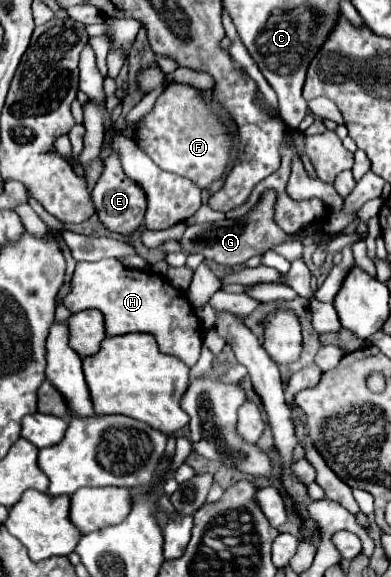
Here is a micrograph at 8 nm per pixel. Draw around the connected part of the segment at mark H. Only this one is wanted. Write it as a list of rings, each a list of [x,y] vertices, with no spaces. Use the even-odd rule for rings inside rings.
[[[116,258],[98,262],[78,262],[72,276],[72,292],[64,298],[72,312],[96,308],[106,318],[106,332],[122,336],[130,332],[148,332],[156,338],[164,354],[178,356],[186,366],[194,366],[201,355],[202,326],[184,292],[154,272],[124,268]]]

